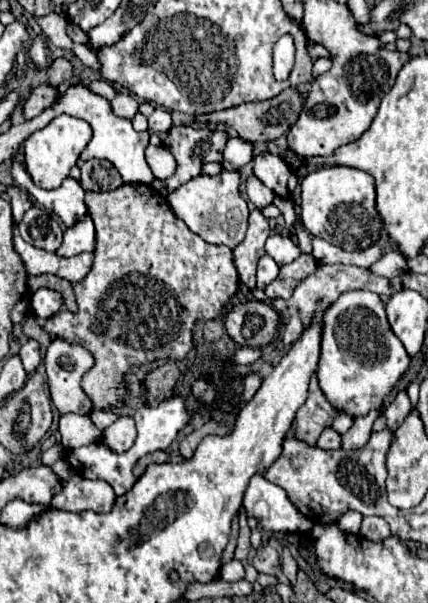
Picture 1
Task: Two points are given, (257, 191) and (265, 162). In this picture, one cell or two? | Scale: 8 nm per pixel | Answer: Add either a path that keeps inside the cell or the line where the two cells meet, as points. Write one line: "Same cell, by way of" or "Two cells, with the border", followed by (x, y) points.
Two cells, with the border (253, 172), (266, 187), (272, 189), (275, 196)

